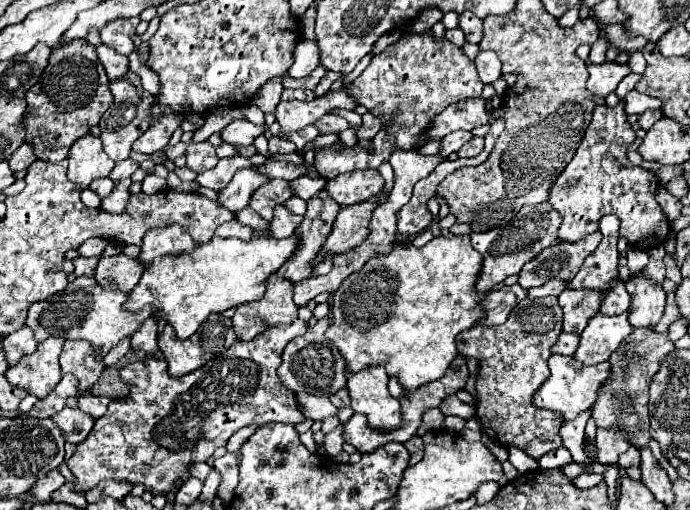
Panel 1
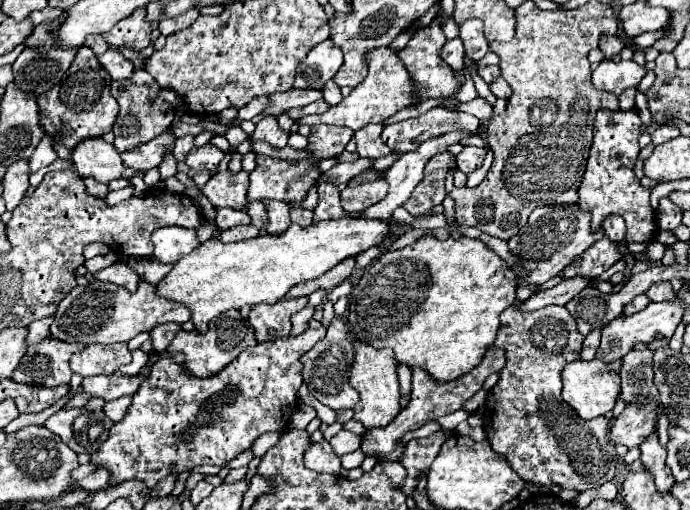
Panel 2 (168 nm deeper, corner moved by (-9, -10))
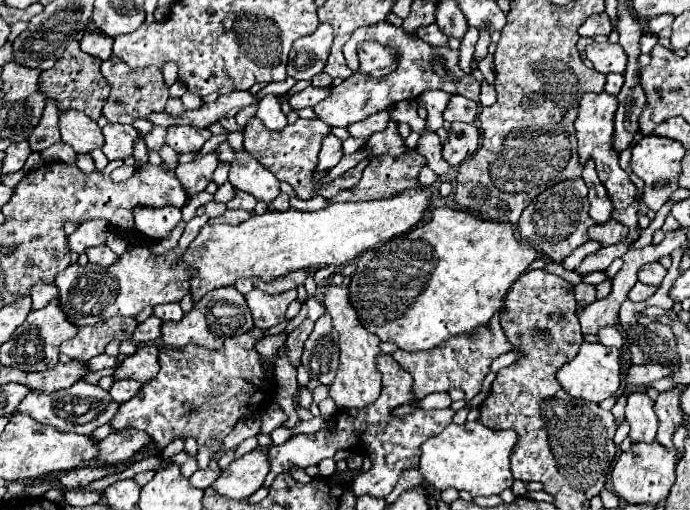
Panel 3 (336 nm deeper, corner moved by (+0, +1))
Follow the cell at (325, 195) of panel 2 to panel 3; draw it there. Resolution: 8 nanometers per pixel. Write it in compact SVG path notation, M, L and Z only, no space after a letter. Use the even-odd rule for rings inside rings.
M327 134L321 142L321 152L319 152L319 164L317 170L331 170L343 156L341 150L341 140L335 134Z

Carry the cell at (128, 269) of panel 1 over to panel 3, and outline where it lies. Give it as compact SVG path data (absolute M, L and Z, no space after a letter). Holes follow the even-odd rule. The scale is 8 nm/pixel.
M105 244L91 246L91 248L87 248L87 250L85 250L85 254L87 254L87 258L89 258L89 262L91 262L91 264L103 266L103 268L107 268L107 266L115 264L115 262L117 262L117 258L119 258L119 256L117 256L113 250L109 250Z

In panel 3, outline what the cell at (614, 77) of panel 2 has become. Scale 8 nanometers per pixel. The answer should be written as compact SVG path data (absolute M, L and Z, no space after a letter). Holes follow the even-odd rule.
M611 42L587 44L585 56L593 62L595 70L601 74L609 74L609 72L623 74L625 66L627 66L627 56L625 56L621 44L611 44Z

